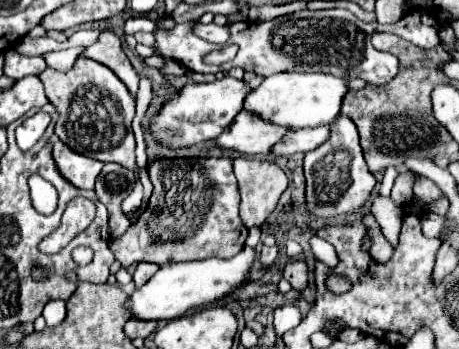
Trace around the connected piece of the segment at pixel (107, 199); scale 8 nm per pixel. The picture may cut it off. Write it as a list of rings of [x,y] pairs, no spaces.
[[[106,163],[102,173],[98,175],[96,179],[96,197],[106,205],[108,213],[110,213],[110,225],[112,225],[112,219],[116,221],[122,221],[126,219],[122,215],[122,201],[124,197],[132,191],[134,187],[134,173],[126,167],[120,167],[116,163]]]

